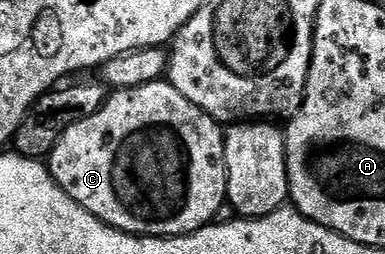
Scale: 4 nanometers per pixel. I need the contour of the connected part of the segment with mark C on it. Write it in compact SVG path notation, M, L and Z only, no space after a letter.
M167 80L147 82L141 86L129 86L109 93L108 101L94 116L86 116L73 126L67 126L46 155L46 165L54 180L86 212L98 216L98 220L115 230L125 230L128 234L139 234L150 238L177 238L179 234L192 234L212 222L212 217L221 208L228 197L228 173L224 159L224 130L221 123L210 117L202 108L198 108L178 88L174 88Z

